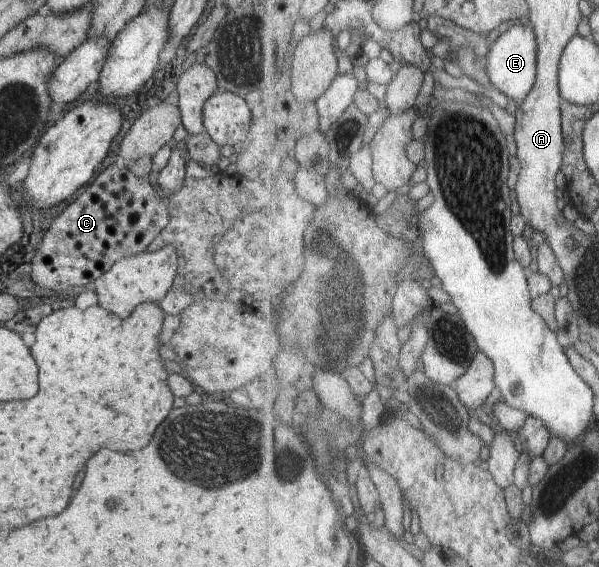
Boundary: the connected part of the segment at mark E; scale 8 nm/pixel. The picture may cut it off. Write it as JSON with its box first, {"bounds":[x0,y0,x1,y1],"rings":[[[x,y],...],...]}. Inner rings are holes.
{"bounds":[486,22,539,104],"rings":[[[517,22],[500,36],[486,59],[490,77],[496,87],[518,104],[523,102],[536,85],[539,77],[539,39],[534,25]]]}

